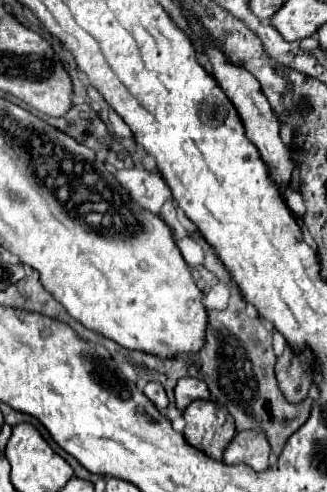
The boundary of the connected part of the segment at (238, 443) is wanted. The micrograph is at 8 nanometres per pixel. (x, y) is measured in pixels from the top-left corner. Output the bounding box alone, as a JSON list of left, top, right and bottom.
[223,431,271,471]

